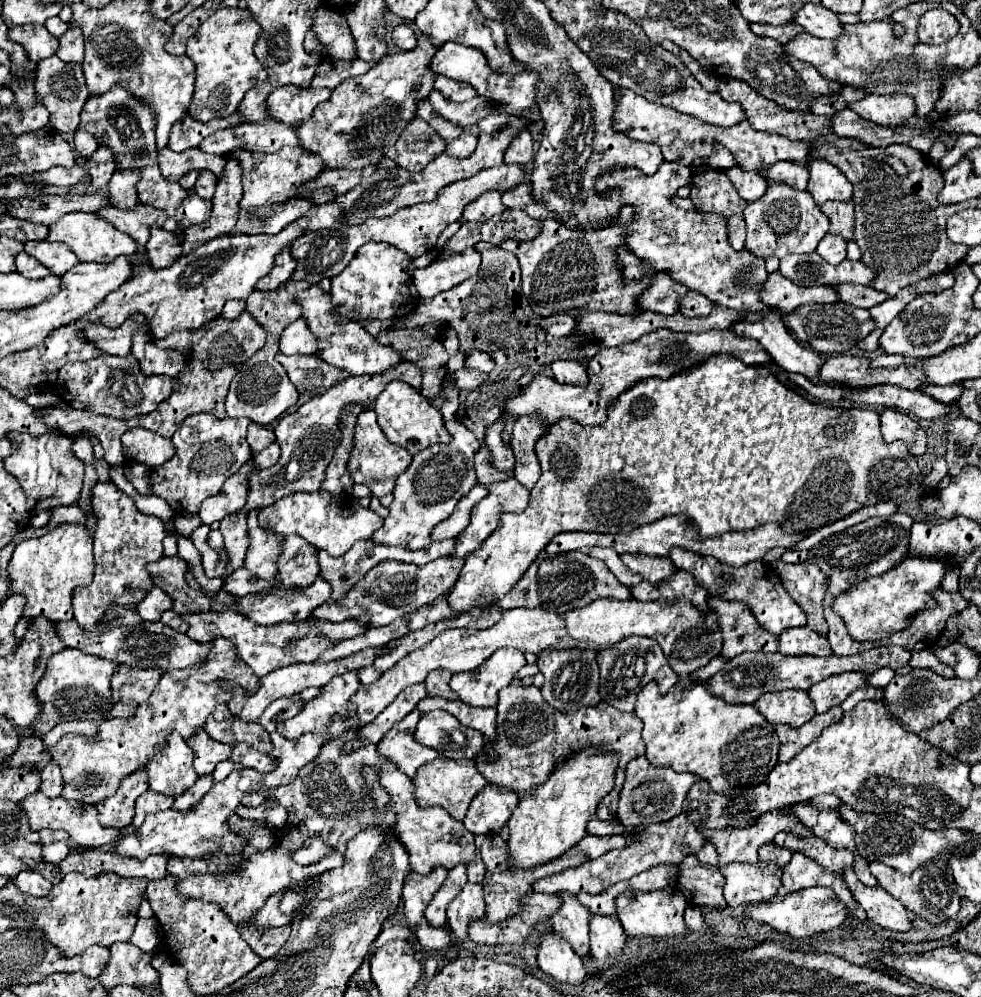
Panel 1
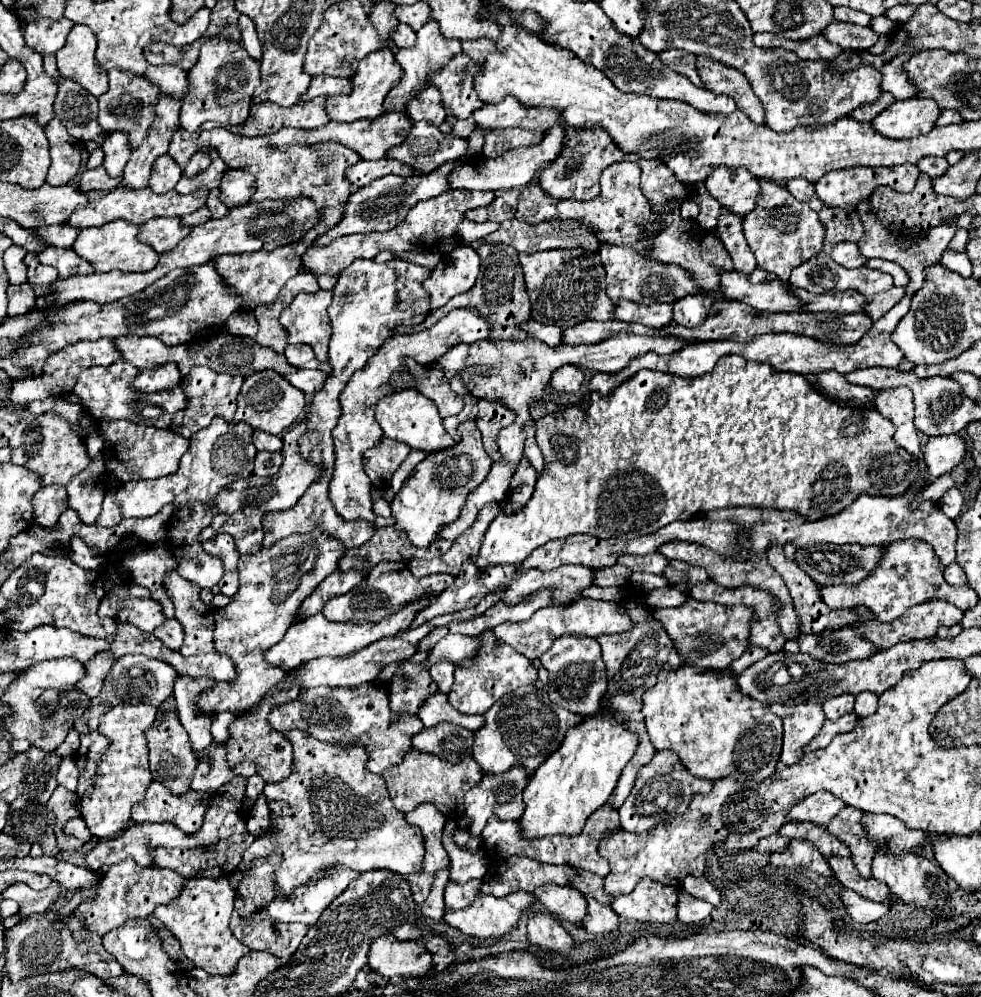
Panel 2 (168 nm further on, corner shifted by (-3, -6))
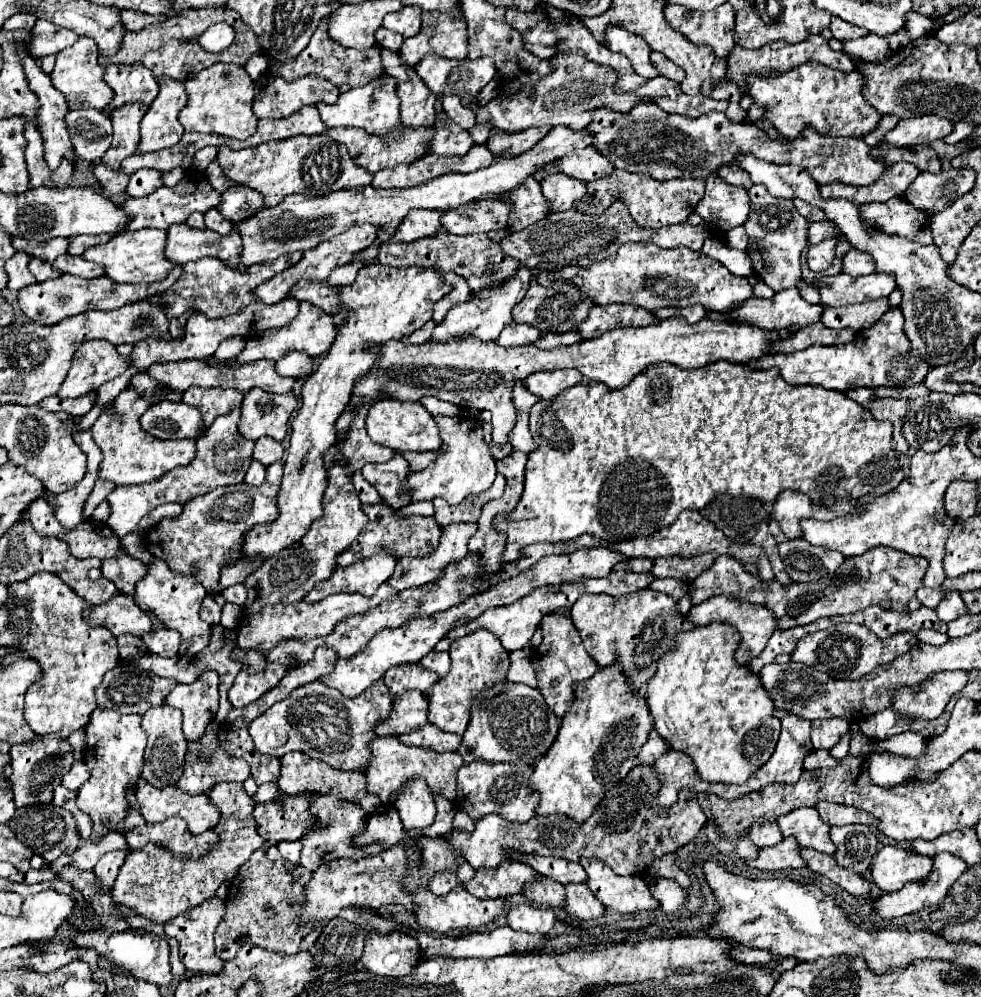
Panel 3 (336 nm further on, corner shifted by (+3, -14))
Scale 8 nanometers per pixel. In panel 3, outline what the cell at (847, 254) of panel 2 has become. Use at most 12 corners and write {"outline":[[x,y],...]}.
{"outline":[[852,247],[842,259],[842,273],[874,273],[868,253]]}

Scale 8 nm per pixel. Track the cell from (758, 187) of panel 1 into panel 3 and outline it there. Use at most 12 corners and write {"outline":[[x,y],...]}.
{"outline":[[712,175],[696,209],[712,231],[746,221],[746,189]]}

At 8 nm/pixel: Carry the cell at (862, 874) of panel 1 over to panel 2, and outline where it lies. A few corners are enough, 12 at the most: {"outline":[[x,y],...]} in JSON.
{"outline":[[844,807],[827,829],[848,845],[860,875],[872,877],[876,847],[862,825],[864,811]]}

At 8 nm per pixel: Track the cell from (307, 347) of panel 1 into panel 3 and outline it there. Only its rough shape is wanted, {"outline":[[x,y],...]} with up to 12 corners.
{"outline":[[292,351],[276,361],[282,377],[308,377],[314,359]]}

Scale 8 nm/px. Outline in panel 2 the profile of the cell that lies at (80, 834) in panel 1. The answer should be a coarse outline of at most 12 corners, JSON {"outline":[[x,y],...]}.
{"outline":[[82,819],[66,823],[66,833],[78,839],[92,839]]}

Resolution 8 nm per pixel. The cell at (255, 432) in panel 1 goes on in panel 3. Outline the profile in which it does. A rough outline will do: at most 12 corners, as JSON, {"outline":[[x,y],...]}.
{"outline":[[260,437],[254,459],[270,463],[282,459],[284,447],[278,441]]}

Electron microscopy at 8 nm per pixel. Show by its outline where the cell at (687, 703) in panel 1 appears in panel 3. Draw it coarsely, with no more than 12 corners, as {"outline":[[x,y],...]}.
{"outline":[[724,623],[678,633],[646,687],[702,781],[742,785],[780,735]]}

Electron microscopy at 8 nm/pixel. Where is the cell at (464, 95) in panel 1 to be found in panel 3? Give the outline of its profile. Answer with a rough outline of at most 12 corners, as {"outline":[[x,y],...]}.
{"outline":[[438,55],[416,73],[438,97],[474,101],[496,75],[492,59],[452,61]]}

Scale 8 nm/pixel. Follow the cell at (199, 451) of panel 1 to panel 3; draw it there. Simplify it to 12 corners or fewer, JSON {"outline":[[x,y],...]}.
{"outline":[[240,409],[218,417],[190,465],[116,487],[106,525],[118,537],[162,503],[184,505],[242,483],[254,441]]}

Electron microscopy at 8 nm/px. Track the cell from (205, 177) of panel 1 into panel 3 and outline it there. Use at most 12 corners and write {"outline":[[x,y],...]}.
{"outline":[[216,209],[206,211],[206,227],[226,235],[232,221],[224,219]]}

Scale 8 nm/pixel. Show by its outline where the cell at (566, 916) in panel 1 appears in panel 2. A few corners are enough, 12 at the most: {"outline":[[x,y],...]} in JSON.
{"outline":[[542,885],[534,891],[548,913],[580,923],[586,899],[574,887]]}

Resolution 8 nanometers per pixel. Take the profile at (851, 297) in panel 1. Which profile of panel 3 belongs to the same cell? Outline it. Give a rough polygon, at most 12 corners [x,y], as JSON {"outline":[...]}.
{"outline":[[798,289],[750,297],[730,317],[792,333],[818,323],[824,307]]}

